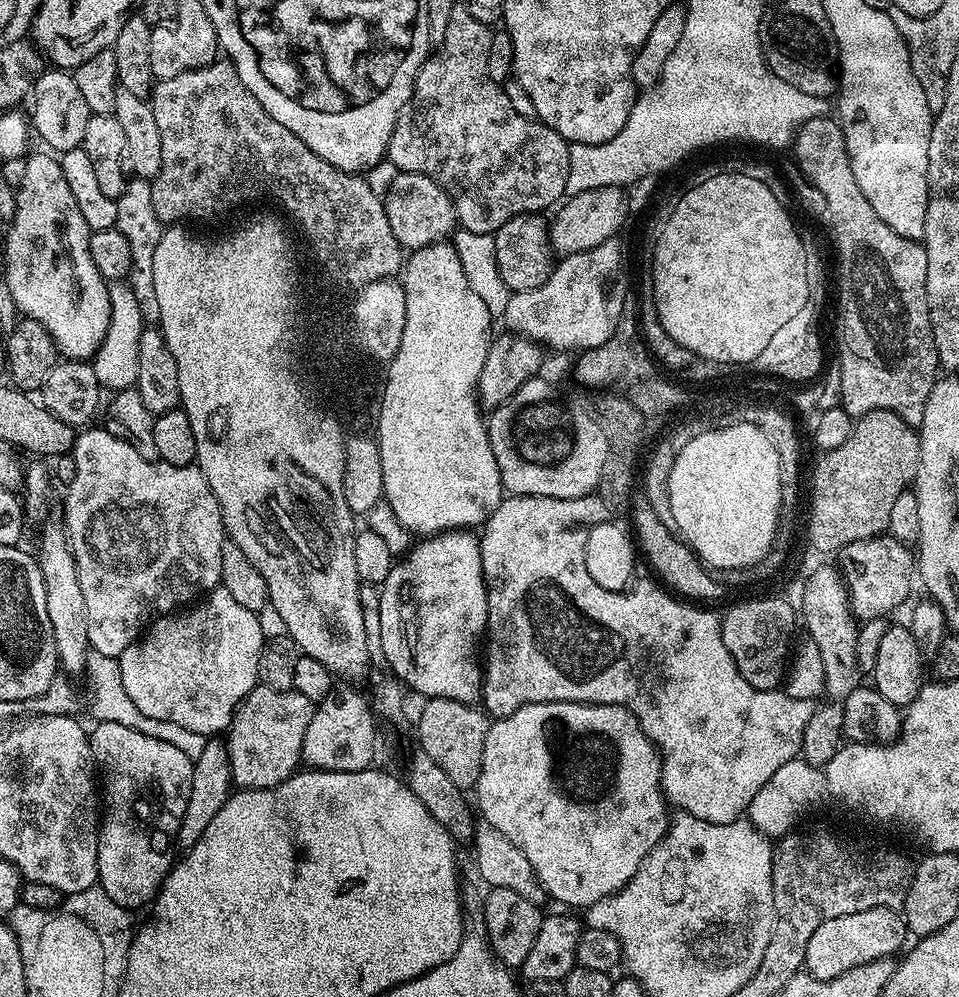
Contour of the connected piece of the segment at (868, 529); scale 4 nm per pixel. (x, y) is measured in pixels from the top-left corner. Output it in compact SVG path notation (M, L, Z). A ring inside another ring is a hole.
M874 410L853 423L850 438L846 438L842 446L823 455L824 463L820 462L819 472L816 474L816 487L810 493L812 513L808 516L809 542L820 552L836 554L850 542L870 540L887 533L890 509L897 501L898 494L909 491L916 479L920 457L919 431L890 410Z

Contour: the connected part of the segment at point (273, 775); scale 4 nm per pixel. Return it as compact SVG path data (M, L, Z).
M257 683L236 708L232 725L226 729L228 766L233 785L240 790L271 790L296 775L302 764L302 742L313 711L310 698L302 698L302 694L291 690L283 692Z

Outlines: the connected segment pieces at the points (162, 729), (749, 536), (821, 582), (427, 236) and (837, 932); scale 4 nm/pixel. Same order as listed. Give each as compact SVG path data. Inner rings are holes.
M92 652L87 657L86 675L88 674L88 688L92 691L92 712L97 721L105 724L117 724L118 726L130 726L130 730L138 730L138 734L150 734L150 738L170 742L172 748L177 748L186 754L191 762L197 760L206 750L206 742L209 737L197 734L194 730L186 730L175 722L162 722L158 718L150 718L130 702L130 694L126 694L126 686L122 686L122 670L120 661L115 656L103 656Z
M732 428L727 432L713 432L705 434L702 439L695 437L687 442L678 453L673 469L669 476L670 507L674 512L675 521L678 522L678 533L685 544L697 553L705 565L708 566L751 566L755 563L756 555L767 546L770 539L770 519L776 519L776 464L772 461L772 451L768 449L768 441L761 438L760 433L749 428Z
M835 567L816 568L805 579L805 588L800 610L802 624L812 630L812 639L820 642L818 650L825 669L824 691L836 701L848 696L860 686L862 673L857 660L858 622L848 600L847 585Z
M397 171L395 175L388 184L388 193L385 191L382 199L390 230L394 230L394 238L398 238L401 249L425 248L451 237L457 227L456 211L446 190L442 190L438 182L426 178L426 174Z
M891 908L842 914L842 918L830 918L830 922L822 922L822 926L810 934L810 942L806 942L804 968L819 980L838 978L846 974L846 970L854 970L854 966L895 957L895 952L899 953L905 947L904 936L906 929L901 913Z

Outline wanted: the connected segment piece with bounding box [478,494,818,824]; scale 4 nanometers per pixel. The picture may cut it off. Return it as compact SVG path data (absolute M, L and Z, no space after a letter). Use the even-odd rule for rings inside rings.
M508 494L508 495L505 495L505 497L504 497L504 499L503 499L503 500L501 500L501 502L500 502L500 504L499 504L499 506L498 506L498 507L496 507L496 508L495 508L495 509L494 509L494 510L493 510L493 511L492 511L492 513L491 513L491 514L490 514L490 515L488 515L488 518L487 518L487 520L485 520L485 521L484 521L484 523L483 523L483 525L482 525L482 531L484 531L484 533L482 533L482 534L481 534L481 533L479 533L479 536L478 536L478 539L479 539L479 541L480 541L480 557L481 557L481 558L482 558L482 570L483 570L483 571L484 571L484 584L485 584L485 586L486 586L486 587L487 587L487 588L488 588L488 626L487 626L487 629L486 629L486 648L487 648L487 644L488 644L488 660L487 660L487 656L486 656L486 659L485 659L485 660L484 660L484 661L483 661L483 664L482 664L482 707L483 707L483 709L484 709L484 711L485 711L485 712L487 712L487 713L488 713L488 715L489 715L489 717L492 717L492 718L499 718L499 717L502 717L502 716L509 716L509 715L510 715L510 714L514 714L514 710L518 710L518 709L519 709L519 708L521 708L521 707L522 707L522 706L526 706L526 705L527 705L527 704L549 704L549 703L550 703L550 702L570 702L570 703L571 703L571 704L617 704L617 705L618 705L618 706L622 706L622 707L623 707L623 708L628 708L628 709L629 709L629 710L631 710L631 712L633 712L633 714L635 714L635 716L636 716L636 718L637 718L637 720L639 720L639 721L640 721L640 725L641 725L641 726L642 726L642 730L643 730L643 731L644 731L644 732L645 732L645 734L647 734L647 736L649 736L649 737L650 737L650 738L651 738L651 739L652 739L652 744L653 744L653 745L654 745L654 746L655 746L655 747L656 747L656 751L657 751L657 752L659 752L659 754L660 754L660 789L662 789L662 790L663 790L663 792L664 792L664 799L665 799L665 801L667 801L667 803L668 803L668 804L669 804L669 805L671 805L671 807L672 807L672 808L673 808L673 809L676 809L676 810L679 810L679 811L681 811L681 812L689 812L689 813L690 813L690 814L694 814L694 818L702 818L702 819L703 819L703 820L705 820L705 821L706 821L706 822L714 822L714 823L715 823L715 824L734 824L734 823L737 823L737 821L739 821L739 820L740 820L740 819L741 819L741 817L743 817L743 816L744 816L744 815L745 815L745 813L747 813L747 810L748 810L748 807L749 807L749 806L750 806L750 802L751 802L751 801L752 801L752 799L753 799L753 798L754 798L754 794L758 794L758 790L762 790L762 786L766 786L766 782L770 782L770 778L774 778L774 774L775 774L775 773L777 773L777 771L778 771L778 770L782 770L782 766L786 766L786 762L790 762L790 761L791 761L791 760L794 760L794 759L797 759L797 757L799 757L799 756L800 756L800 747L801 747L801 746L802 746L802 734L803 734L803 733L804 733L804 731L805 731L805 730L806 730L806 722L810 722L810 718L814 718L814 714L815 714L815 713L816 713L816 709L817 709L817 707L818 707L818 704L817 704L817 701L814 701L814 700L803 700L803 699L802 699L802 698L790 698L790 697L789 697L789 696L788 696L788 693L787 693L787 691L784 691L784 690L758 690L758 689L757 689L757 688L755 688L755 687L754 687L754 686L750 686L750 682L746 682L746 678L742 678L742 674L741 674L741 673L739 673L739 672L738 672L738 671L737 671L737 670L735 670L735 668L733 668L733 666L732 666L732 661L730 661L730 660L729 660L729 659L728 659L728 653L726 653L726 652L725 652L725 651L724 651L724 645L723 645L723 644L721 644L721 643L720 643L720 635L719 635L719 632L717 632L717 628L716 628L716 623L717 623L717 619L716 619L716 617L715 617L715 616L716 616L716 612L715 612L715 611L712 611L712 610L710 610L710 611L709 611L709 612L707 612L707 610L706 610L706 609L704 609L704 608L707 608L707 607L704 607L704 606L697 606L697 605L696 605L696 604L695 604L695 603L692 603L692 602L685 602L685 601L684 601L684 600L683 600L683 599L680 599L680 598L677 598L677 597L676 597L676 596L675 596L675 595L672 595L672 594L669 594L669 593L668 593L668 592L667 592L667 591L665 591L665 589L664 589L664 588L663 588L663 587L660 587L660 586L657 586L657 585L656 585L656 584L655 584L655 583L652 583L652 584L653 584L653 585L652 585L652 584L640 584L640 585L638 585L638 586L637 586L637 588L636 588L636 592L628 592L628 593L624 593L624 592L607 592L607 590L606 590L606 589L604 589L604 588L607 588L607 587L605 587L605 585L604 585L604 584L603 584L603 583L601 583L601 581L598 581L598 580L595 580L595 579L594 579L594 578L590 578L590 573L589 573L589 571L588 571L588 569L587 569L587 568L586 568L586 562L585 562L585 561L584 561L584 543L585 543L585 542L586 542L586 540L587 540L587 534L588 534L588 532L589 532L589 531L590 531L590 530L591 530L591 528L592 528L592 527L594 527L594 526L595 526L595 525L596 525L596 524L600 524L600 523L602 523L602 522L604 522L604 521L607 521L607 520L608 520L608 519L609 519L609 516L610 516L610 511L609 511L609 510L608 510L608 508L607 508L607 506L606 506L606 505L605 505L605 504L604 504L604 500L603 500L603 499L602 499L602 498L601 498L601 497L598 497L598 496L596 496L596 495L595 495L595 494L589 494L589 495L587 495L587 496L579 496L579 497L578 497L578 498L550 498L550 497L549 497L549 496L514 496L514 495L511 495L511 494Z

